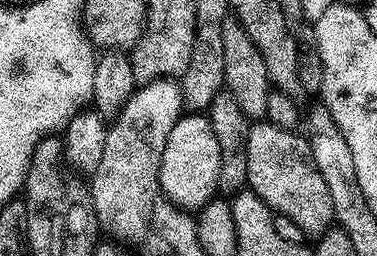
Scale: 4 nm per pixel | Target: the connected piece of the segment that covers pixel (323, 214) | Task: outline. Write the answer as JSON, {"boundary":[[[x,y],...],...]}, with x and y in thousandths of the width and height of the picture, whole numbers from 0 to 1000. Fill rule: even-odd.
{"boundary":[[[706,477],[666,484],[655,543],[655,598],[660,602],[660,664],[655,668],[655,734],[682,754],[719,813],[721,828],[775,859],[804,906],[817,906],[825,930],[844,926],[889,875],[883,773],[873,773],[873,727],[862,727],[862,695],[841,664],[825,625],[825,570],[812,527],[790,531],[790,512],[767,500],[737,500]]]}

